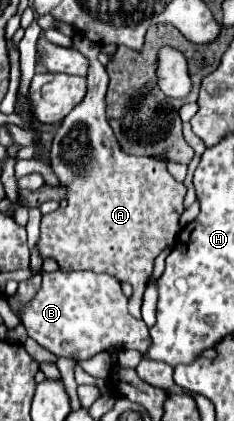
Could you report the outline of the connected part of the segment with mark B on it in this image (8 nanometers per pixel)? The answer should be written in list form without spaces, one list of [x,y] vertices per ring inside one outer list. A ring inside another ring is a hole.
[[[42,273],[42,287],[16,315],[26,327],[28,337],[56,357],[70,357],[74,361],[90,359],[108,349],[136,349],[142,353],[146,343],[150,343],[146,323],[128,313],[128,297],[122,293],[118,279],[106,273]]]

